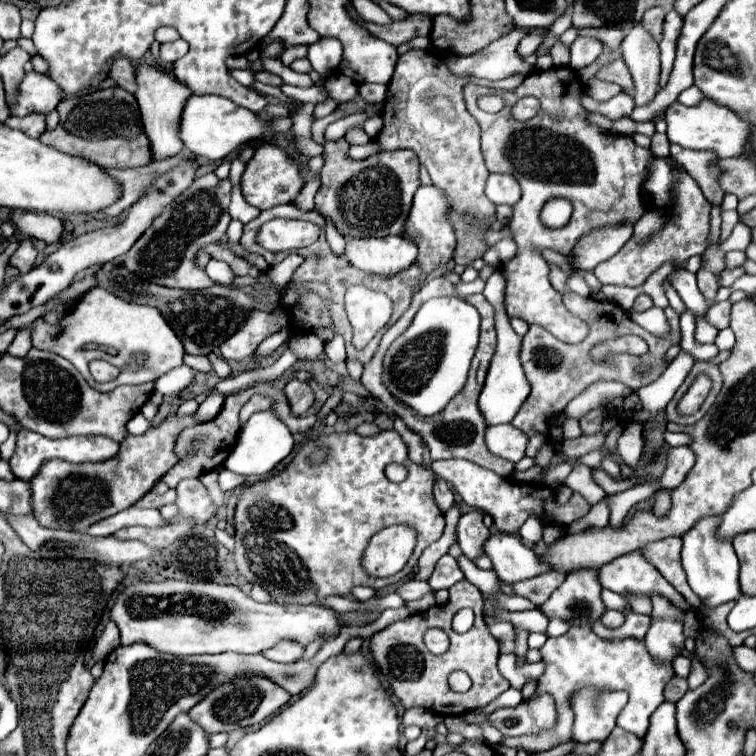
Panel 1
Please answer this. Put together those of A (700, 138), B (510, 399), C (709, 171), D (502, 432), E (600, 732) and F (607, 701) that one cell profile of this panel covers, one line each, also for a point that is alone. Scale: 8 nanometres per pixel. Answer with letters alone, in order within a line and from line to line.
A
B
C
D
E F

